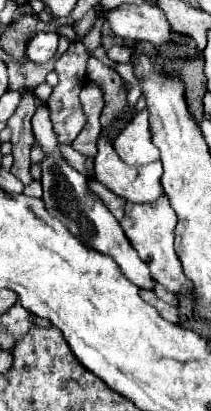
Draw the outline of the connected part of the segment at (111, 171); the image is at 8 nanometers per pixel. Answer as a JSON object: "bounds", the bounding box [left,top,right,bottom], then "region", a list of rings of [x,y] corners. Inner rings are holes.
{"bounds":[95,130,163,204],"region":[[[103,130],[101,138],[97,142],[99,152],[97,152],[97,158],[95,158],[95,180],[105,184],[111,192],[115,192],[117,196],[123,196],[131,204],[155,202],[155,198],[159,198],[163,194],[161,192],[161,162],[147,164],[147,166],[127,166],[125,162],[121,162],[121,158],[113,150],[109,136],[111,136],[111,132]]]}

